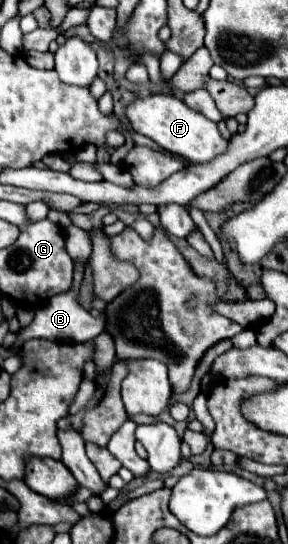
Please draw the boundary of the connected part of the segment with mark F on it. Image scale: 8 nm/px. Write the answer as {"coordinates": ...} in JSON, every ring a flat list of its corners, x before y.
{"coordinates":[[150,94,144,98,136,98,126,106,126,118,130,122,130,128,142,136,148,136,154,140,160,148,182,156,190,164,204,164,210,162,214,156,222,154,228,146,228,142,220,136,214,122,210,122,200,112,188,108,180,98,174,94]]}

